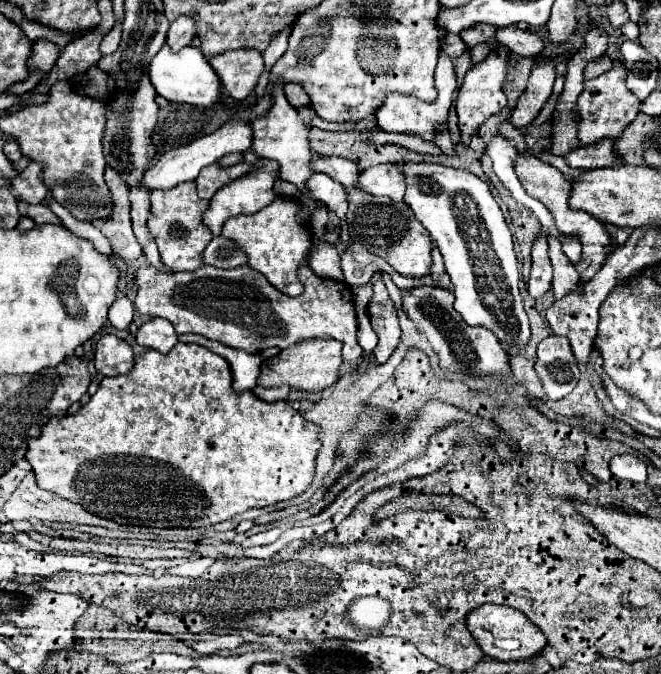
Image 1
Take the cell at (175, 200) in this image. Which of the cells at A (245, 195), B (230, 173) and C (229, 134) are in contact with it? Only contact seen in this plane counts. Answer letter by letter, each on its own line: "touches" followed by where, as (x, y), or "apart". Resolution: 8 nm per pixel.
A: touches (203, 223)
B: touches (198, 194)
C: touches (174, 186)

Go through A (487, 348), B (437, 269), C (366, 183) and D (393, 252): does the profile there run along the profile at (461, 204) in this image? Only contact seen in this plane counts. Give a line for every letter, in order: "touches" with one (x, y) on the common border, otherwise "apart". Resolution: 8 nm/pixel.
A: touches (468, 323)
B: touches (443, 264)
C: touches (404, 180)
D: touches (418, 221)

